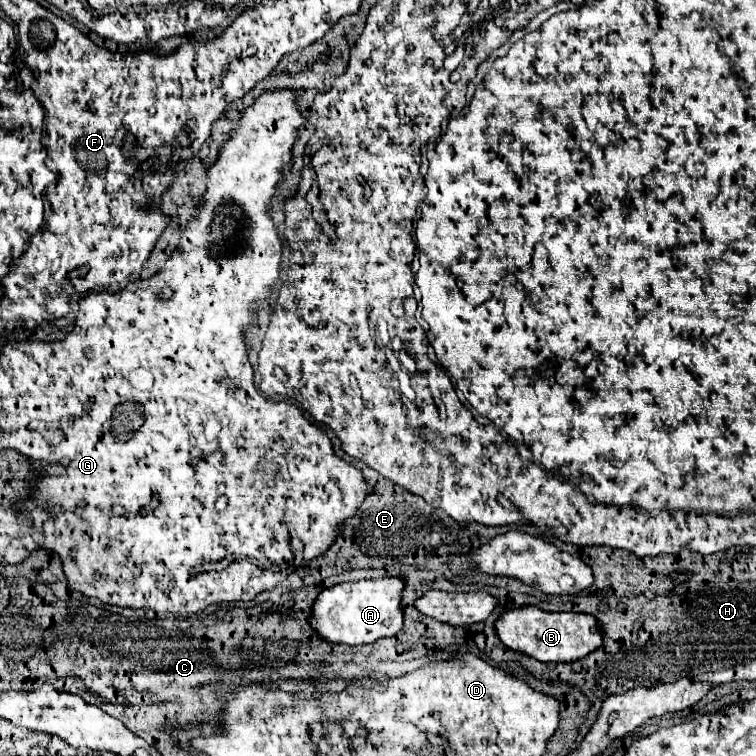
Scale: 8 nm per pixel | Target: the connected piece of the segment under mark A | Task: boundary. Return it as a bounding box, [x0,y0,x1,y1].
[309,577,403,645]

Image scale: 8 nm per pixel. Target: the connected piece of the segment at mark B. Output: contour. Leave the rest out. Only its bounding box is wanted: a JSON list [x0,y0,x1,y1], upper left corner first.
[495,605,603,663]

